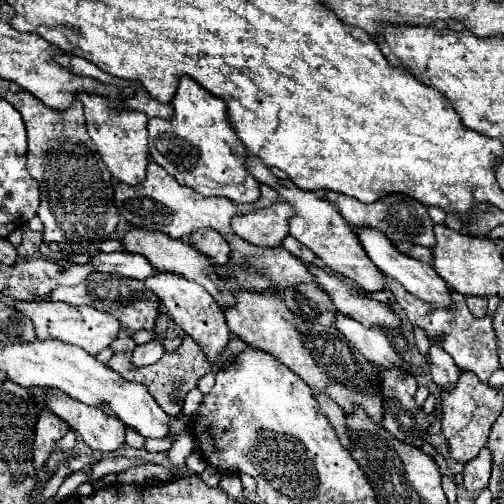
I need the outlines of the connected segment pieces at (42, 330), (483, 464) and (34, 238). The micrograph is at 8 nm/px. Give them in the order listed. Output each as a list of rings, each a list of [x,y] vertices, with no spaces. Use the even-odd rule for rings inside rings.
[[[14,301],[14,309],[32,319],[38,339],[60,339],[64,343],[84,349],[90,355],[98,355],[102,349],[106,349],[120,331],[116,317],[84,305],[72,307],[68,303],[52,303],[52,301]]]
[[[482,449],[478,457],[474,457],[468,465],[464,465],[464,487],[468,491],[480,491],[488,487],[490,479],[490,465],[492,465],[492,455],[488,449]]]
[[[28,227],[22,229],[22,245],[18,247],[20,257],[32,257],[42,245],[42,233],[36,233]]]

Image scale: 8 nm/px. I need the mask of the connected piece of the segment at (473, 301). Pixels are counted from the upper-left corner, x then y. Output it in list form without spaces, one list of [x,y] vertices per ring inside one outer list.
[[[466,297],[466,303],[476,317],[482,317],[488,313],[488,299],[484,297]]]

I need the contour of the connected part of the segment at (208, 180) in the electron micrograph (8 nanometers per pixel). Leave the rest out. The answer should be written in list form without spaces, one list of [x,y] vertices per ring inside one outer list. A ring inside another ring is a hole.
[[[180,77],[178,89],[176,89],[170,105],[174,107],[172,119],[154,117],[154,119],[148,121],[148,149],[150,149],[152,161],[156,161],[172,177],[176,177],[176,181],[180,185],[192,187],[192,189],[196,189],[202,195],[228,197],[228,199],[232,199],[236,203],[254,203],[260,197],[260,189],[258,189],[256,179],[246,173],[246,167],[244,167],[246,149],[244,149],[244,145],[240,143],[240,139],[236,137],[234,129],[228,123],[224,101],[218,99],[216,95],[208,93],[194,79]]]

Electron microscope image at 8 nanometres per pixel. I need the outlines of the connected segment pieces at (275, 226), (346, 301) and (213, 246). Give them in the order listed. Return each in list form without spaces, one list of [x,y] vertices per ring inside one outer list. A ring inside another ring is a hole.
[[[276,201],[266,209],[252,209],[244,215],[232,217],[232,229],[238,237],[260,247],[278,247],[288,235],[288,219],[292,207],[284,201]]]
[[[306,265],[306,267],[316,277],[318,285],[328,293],[328,297],[332,299],[336,309],[342,311],[344,315],[352,315],[356,321],[360,321],[362,325],[368,325],[368,327],[372,327],[372,325],[382,327],[382,329],[400,327],[400,317],[390,307],[364,297],[362,293],[358,293],[356,285],[344,283],[336,275],[330,275],[316,265]]]
[[[208,227],[198,229],[196,233],[192,233],[192,243],[200,253],[212,257],[216,263],[220,263],[220,265],[228,263],[230,245],[224,239],[224,235],[216,233],[214,229],[208,229]]]

